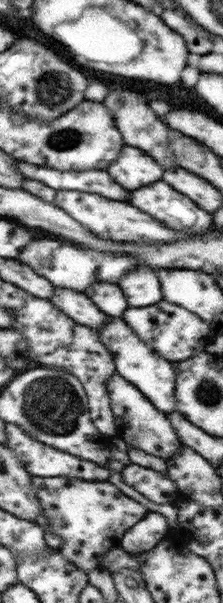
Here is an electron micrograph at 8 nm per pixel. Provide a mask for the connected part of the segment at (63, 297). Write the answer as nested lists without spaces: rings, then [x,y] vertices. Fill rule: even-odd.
[[[58,287],[51,300],[77,323],[88,325],[89,328],[99,329],[109,318],[108,314],[95,306],[89,296],[79,291]]]

